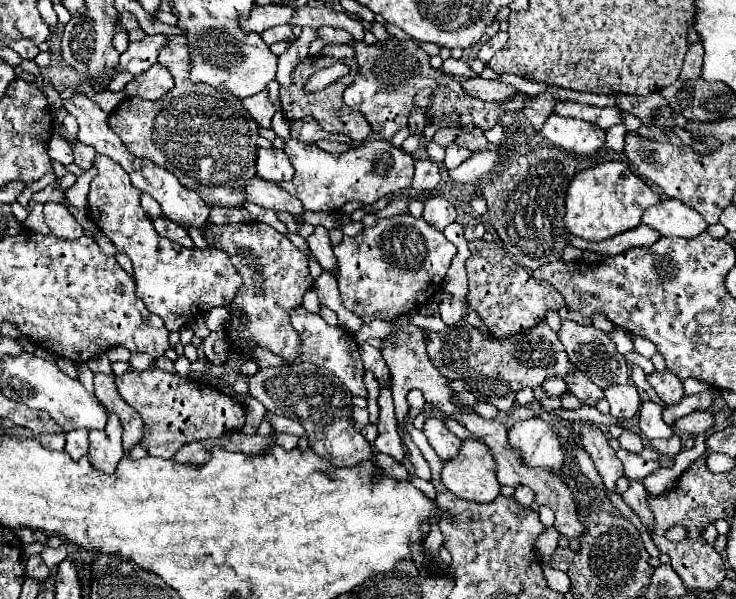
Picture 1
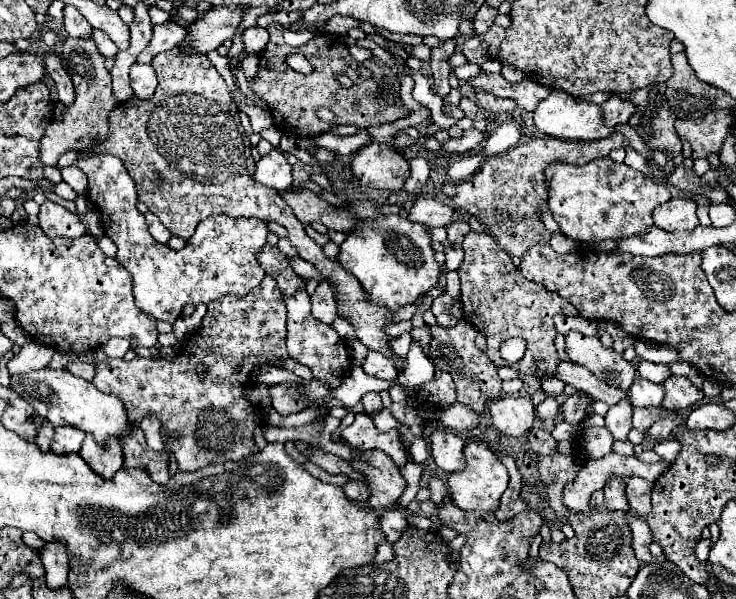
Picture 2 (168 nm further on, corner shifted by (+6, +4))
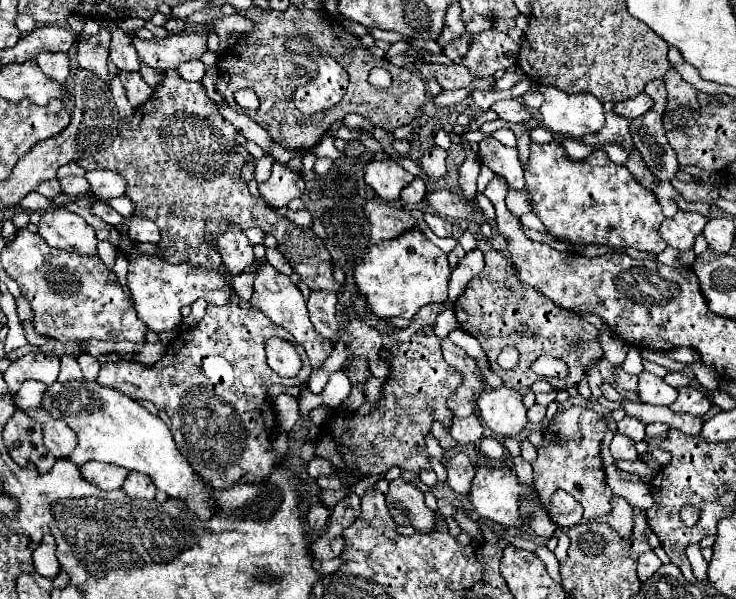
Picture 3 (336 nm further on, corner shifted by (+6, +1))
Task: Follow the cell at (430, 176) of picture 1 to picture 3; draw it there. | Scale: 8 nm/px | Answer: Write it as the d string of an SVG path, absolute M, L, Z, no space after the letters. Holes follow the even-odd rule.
M416 177L408 187L402 189L400 199L404 203L420 203L424 199L424 195L426 195L426 185L424 185L424 181L420 177Z

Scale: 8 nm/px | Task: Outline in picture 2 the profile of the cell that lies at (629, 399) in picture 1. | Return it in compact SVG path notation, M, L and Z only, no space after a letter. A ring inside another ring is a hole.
M622 398L616 406L610 406L606 414L606 426L614 440L626 440L626 434L632 428L632 406L628 398Z

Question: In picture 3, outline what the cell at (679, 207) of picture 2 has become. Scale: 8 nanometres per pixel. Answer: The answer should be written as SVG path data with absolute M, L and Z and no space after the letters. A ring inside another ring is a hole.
M678 211L674 217L666 219L660 227L660 235L664 237L664 241L678 249L678 251L686 251L692 249L696 235L700 235L706 227L708 219L704 215L698 213L686 213L686 211Z

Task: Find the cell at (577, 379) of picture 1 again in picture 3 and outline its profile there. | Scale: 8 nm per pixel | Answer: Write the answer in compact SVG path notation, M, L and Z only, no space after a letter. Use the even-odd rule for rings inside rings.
M570 407L544 425L544 439L538 447L538 455L532 461L534 485L546 503L556 489L574 495L584 507L584 519L598 519L612 511L612 491L604 479L604 465L600 457L600 441L608 429L608 423L588 407Z

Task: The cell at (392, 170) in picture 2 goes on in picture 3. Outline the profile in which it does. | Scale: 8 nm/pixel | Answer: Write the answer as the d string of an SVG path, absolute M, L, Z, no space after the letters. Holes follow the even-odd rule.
M386 159L370 161L364 167L364 181L384 201L396 201L400 197L400 191L414 181L414 175L404 171L394 159Z

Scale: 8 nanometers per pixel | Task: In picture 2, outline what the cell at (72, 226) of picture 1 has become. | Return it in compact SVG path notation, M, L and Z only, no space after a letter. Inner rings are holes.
M46 200L40 206L38 218L40 218L40 224L38 226L50 238L60 236L60 238L72 238L74 240L74 238L80 238L82 234L86 234L80 218L74 212L66 210L64 206L56 204L56 202Z

